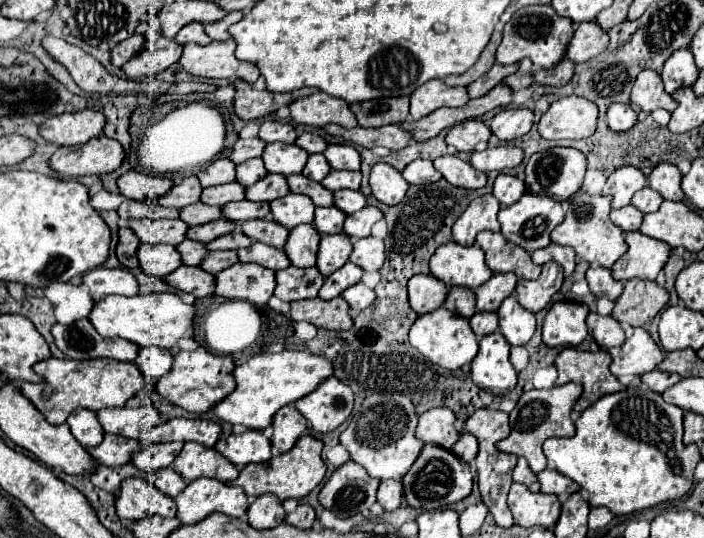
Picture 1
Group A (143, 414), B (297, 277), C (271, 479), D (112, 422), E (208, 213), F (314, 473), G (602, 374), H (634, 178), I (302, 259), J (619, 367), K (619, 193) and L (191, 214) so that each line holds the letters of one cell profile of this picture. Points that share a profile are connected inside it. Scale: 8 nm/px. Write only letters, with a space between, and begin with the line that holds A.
A D
B
C F
E L
G
H K
I
J

